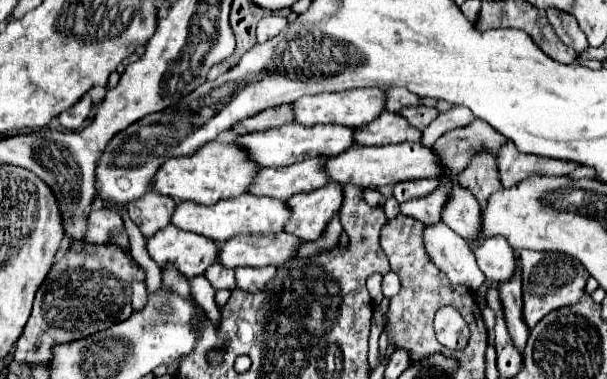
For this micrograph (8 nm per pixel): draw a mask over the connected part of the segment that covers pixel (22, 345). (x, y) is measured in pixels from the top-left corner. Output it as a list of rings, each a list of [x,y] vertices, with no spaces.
[[[74,243],[66,255],[52,265],[48,277],[36,293],[32,315],[16,343],[16,361],[48,363],[54,345],[90,337],[130,317],[130,281],[144,281],[144,269],[114,245],[82,245]]]

